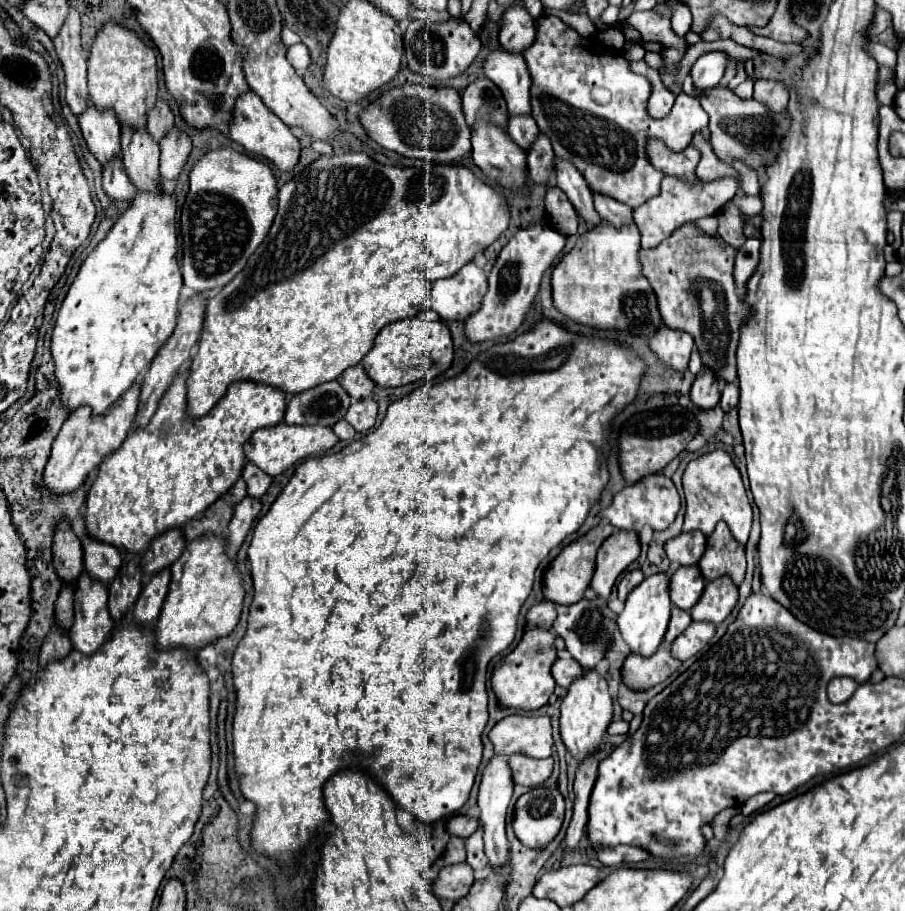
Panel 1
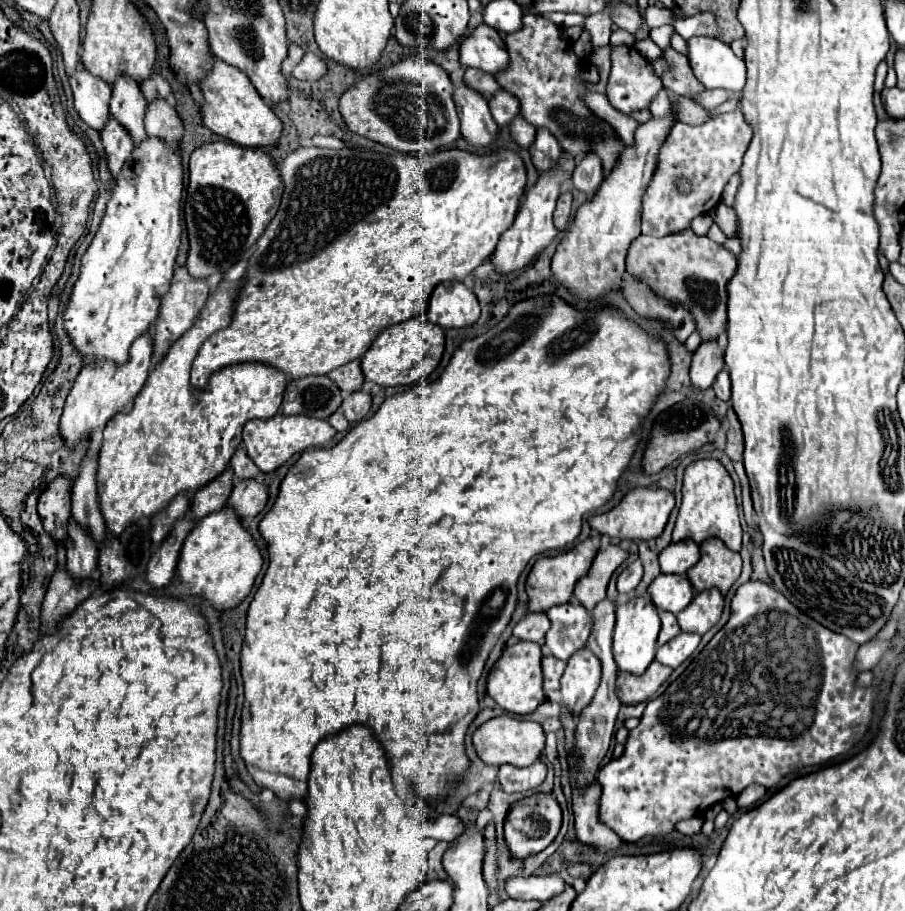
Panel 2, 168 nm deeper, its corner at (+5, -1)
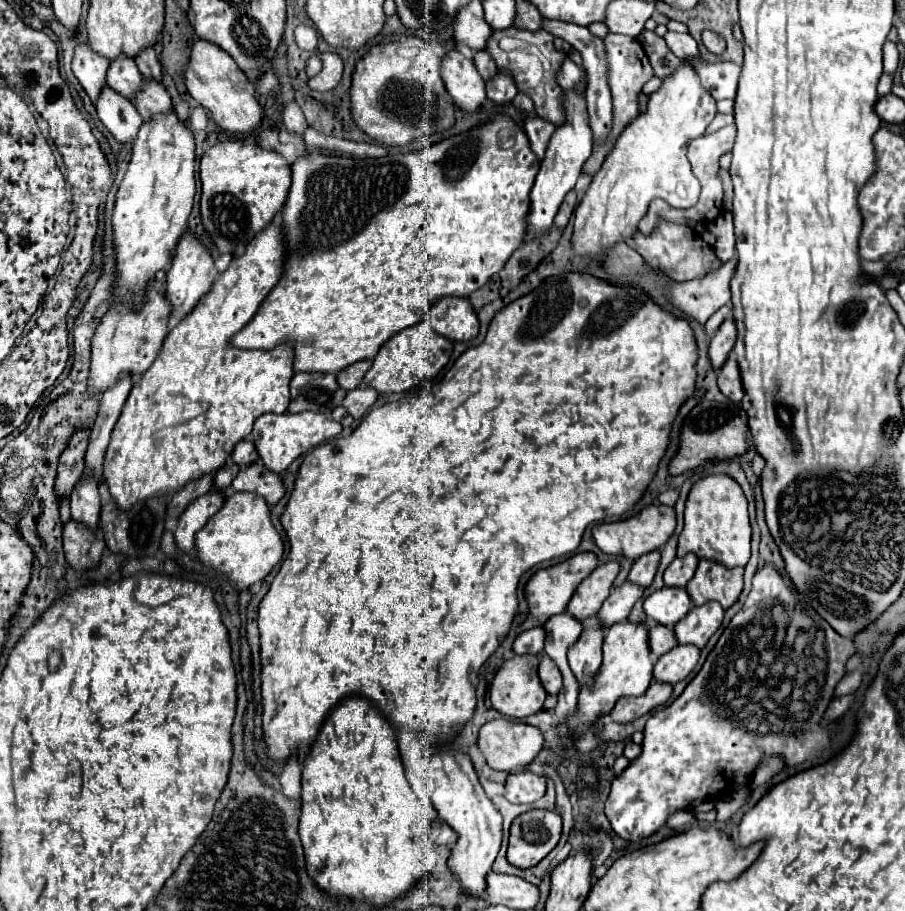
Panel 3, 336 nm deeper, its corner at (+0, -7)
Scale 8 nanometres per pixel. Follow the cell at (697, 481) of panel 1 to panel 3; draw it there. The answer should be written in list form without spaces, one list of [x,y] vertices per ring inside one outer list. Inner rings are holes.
[[[709,474],[697,480],[689,492],[685,506],[685,528],[679,536],[677,556],[695,552],[699,558],[715,560],[727,568],[745,566],[751,556],[751,524],[747,516],[747,500],[741,486],[727,474]]]

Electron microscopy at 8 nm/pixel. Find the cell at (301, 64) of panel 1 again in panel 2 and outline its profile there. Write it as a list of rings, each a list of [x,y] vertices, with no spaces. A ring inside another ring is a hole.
[[[306,52],[306,54],[304,54],[304,58],[302,58],[302,62],[294,68],[292,76],[294,76],[294,78],[298,78],[298,80],[316,82],[316,80],[324,78],[324,76],[326,76],[326,72],[328,72],[326,62],[324,62],[322,58],[318,58],[316,54]]]

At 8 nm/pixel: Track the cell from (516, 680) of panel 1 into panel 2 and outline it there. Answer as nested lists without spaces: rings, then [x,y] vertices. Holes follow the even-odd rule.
[[[518,642],[506,648],[500,660],[494,664],[488,676],[488,694],[494,698],[498,706],[512,714],[530,714],[544,702],[544,688],[542,688],[542,668],[540,668],[540,646],[534,642]]]

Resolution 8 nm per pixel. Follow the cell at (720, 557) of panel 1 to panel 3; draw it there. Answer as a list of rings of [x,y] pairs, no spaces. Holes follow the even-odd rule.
[[[701,560],[687,592],[695,606],[717,600],[725,610],[733,606],[743,590],[743,568],[727,568],[713,560]]]

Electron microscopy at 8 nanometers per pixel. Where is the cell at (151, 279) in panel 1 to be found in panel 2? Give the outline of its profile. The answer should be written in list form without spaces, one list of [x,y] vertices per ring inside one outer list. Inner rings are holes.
[[[146,136],[130,154],[122,166],[114,192],[106,204],[106,214],[98,226],[98,232],[88,246],[82,258],[82,272],[74,284],[70,302],[64,310],[64,326],[72,338],[76,350],[84,356],[84,362],[96,358],[110,358],[118,364],[126,362],[128,348],[150,326],[156,322],[162,296],[166,294],[174,264],[176,252],[182,236],[180,222],[180,200],[184,190],[184,170],[182,154],[176,144],[162,142],[162,138]]]

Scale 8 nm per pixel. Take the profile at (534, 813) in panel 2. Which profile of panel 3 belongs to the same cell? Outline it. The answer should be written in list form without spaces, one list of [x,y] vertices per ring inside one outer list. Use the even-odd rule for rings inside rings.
[[[529,810],[511,824],[507,860],[517,868],[539,864],[561,838],[561,816],[553,810]]]

